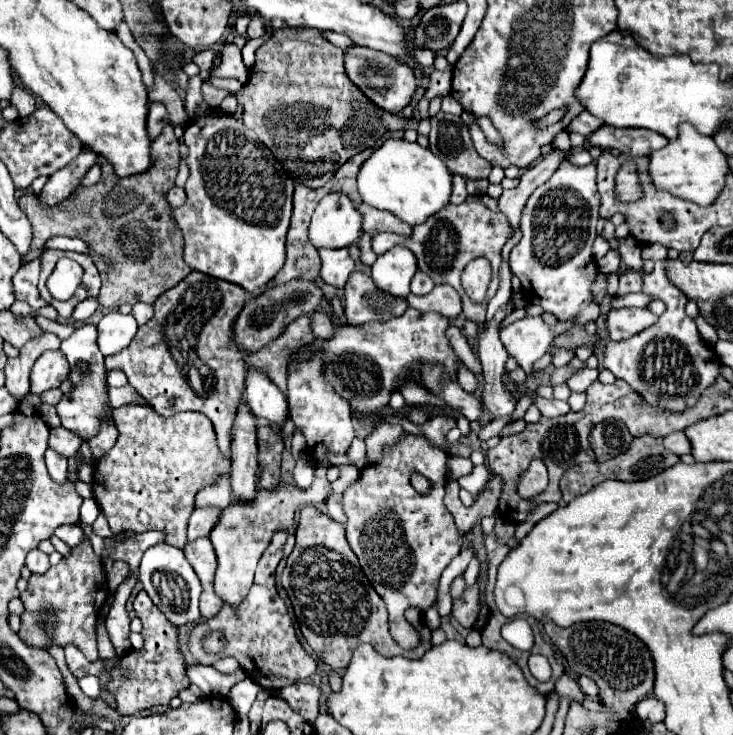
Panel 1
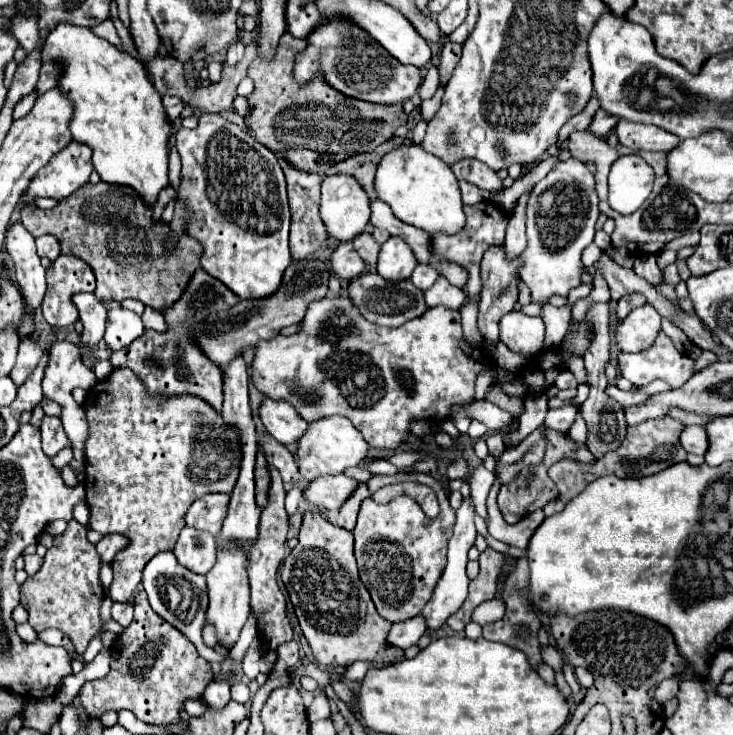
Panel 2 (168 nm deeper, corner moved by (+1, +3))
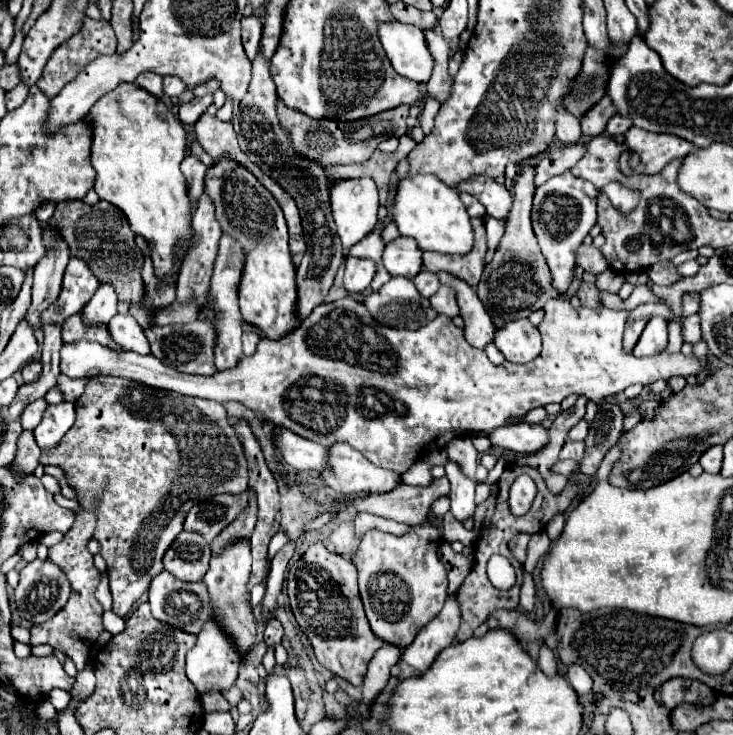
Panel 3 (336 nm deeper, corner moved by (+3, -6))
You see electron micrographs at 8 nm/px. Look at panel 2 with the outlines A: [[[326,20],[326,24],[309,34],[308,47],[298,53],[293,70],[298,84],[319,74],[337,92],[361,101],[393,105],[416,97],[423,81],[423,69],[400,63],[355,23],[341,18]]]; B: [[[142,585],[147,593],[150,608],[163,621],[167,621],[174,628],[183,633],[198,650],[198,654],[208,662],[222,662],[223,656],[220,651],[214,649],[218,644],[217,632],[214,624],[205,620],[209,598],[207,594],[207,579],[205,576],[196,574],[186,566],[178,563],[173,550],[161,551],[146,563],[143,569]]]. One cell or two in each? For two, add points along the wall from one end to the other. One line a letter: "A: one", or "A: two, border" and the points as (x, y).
A: one
B: two, border (205, 620), (201, 629), (201, 638), (213, 649)

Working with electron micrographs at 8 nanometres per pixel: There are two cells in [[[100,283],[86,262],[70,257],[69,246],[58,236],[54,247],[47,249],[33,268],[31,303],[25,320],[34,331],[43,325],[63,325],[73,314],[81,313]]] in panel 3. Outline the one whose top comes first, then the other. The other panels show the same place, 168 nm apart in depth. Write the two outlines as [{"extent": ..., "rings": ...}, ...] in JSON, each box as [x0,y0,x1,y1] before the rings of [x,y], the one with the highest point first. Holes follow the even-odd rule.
[{"extent":[25,237,70,331],"rings":[[[57,237],[54,247],[47,249],[33,268],[31,303],[25,315],[35,331],[42,327],[41,314],[56,302],[62,290],[64,272],[70,260],[70,249],[66,242]]]},{"extent":[41,257,100,325],"rings":[[[70,257],[60,295],[42,312],[41,325],[63,325],[73,314],[81,313],[100,283],[86,262]]]}]

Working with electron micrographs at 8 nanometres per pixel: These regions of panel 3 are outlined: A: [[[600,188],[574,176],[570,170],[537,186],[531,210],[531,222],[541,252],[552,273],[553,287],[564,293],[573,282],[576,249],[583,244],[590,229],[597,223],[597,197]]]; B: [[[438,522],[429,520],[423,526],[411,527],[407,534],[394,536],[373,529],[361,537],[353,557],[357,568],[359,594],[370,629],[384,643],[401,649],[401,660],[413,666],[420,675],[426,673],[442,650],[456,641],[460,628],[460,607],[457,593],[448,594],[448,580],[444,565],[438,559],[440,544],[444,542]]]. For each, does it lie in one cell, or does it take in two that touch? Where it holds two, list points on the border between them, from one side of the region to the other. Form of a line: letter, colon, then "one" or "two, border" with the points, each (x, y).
A: one
B: two, border (449, 595), (445, 599), (440, 611), (402, 650)

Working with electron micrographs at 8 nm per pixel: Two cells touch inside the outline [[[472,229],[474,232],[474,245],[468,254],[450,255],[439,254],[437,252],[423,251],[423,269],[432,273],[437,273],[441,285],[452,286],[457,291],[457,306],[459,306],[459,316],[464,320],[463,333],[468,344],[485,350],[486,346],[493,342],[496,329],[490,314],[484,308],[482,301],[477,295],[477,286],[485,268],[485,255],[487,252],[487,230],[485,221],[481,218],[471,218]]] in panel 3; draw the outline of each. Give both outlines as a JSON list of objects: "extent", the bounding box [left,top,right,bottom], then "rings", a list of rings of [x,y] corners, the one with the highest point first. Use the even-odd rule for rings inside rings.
[{"extent":[423,218,487,289],"rings":[[[471,218],[474,232],[474,245],[468,254],[450,255],[423,251],[423,269],[432,273],[446,272],[463,279],[472,289],[477,289],[482,271],[485,268],[487,252],[487,230],[481,218]]]},{"extent":[437,272,497,351],"rings":[[[438,272],[437,277],[441,285],[452,286],[452,289],[457,291],[459,316],[464,320],[464,338],[477,350],[484,351],[486,346],[493,342],[497,327],[493,325],[492,317],[478,298],[477,291],[468,286],[463,279],[446,272]]]}]

